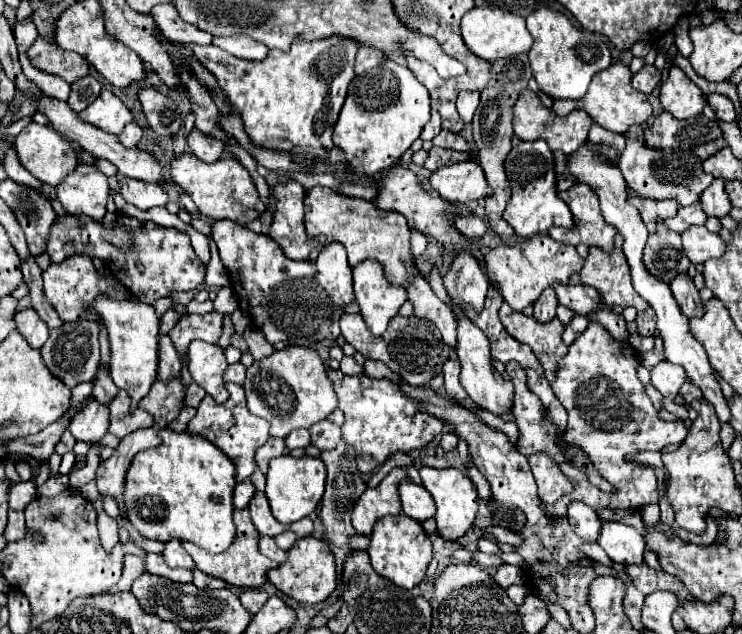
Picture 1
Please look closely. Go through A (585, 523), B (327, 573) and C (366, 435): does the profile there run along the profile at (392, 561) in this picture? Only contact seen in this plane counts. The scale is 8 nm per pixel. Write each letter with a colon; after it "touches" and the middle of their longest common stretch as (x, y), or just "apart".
A: apart
B: apart
C: apart

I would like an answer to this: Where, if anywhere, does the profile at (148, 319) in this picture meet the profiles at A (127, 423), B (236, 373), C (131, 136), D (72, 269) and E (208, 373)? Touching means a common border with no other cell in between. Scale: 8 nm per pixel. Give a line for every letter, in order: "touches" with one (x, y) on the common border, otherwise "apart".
A: touches (130, 397)
B: apart
C: apart
D: touches (108, 297)
E: apart

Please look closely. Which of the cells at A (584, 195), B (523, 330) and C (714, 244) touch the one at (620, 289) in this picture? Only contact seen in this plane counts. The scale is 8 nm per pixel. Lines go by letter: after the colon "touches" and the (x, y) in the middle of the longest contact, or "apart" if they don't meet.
A: touches (602, 249)
B: apart
C: apart

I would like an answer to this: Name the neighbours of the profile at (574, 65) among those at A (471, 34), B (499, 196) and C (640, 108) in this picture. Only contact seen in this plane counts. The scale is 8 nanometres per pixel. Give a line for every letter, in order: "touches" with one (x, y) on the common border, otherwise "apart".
A: touches (530, 35)
B: touches (529, 64)
C: touches (588, 86)

